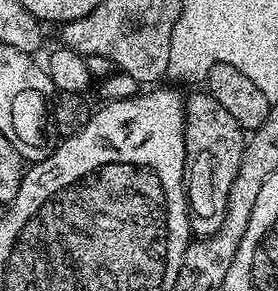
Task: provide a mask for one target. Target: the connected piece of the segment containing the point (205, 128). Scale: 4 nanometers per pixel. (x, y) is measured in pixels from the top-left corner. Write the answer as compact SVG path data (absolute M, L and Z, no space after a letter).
M199 89L186 96L183 105L183 132L185 133L186 160L183 165L187 205L191 214L191 230L196 236L206 237L221 229L225 209L229 205L229 189L233 189L233 177L237 177L237 165L241 165L245 132L233 116L217 102L206 89Z

